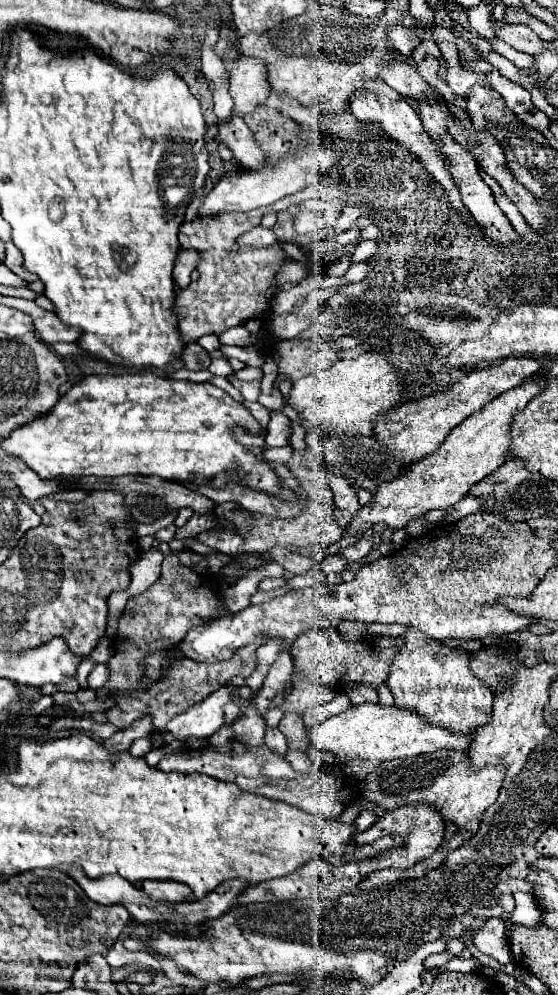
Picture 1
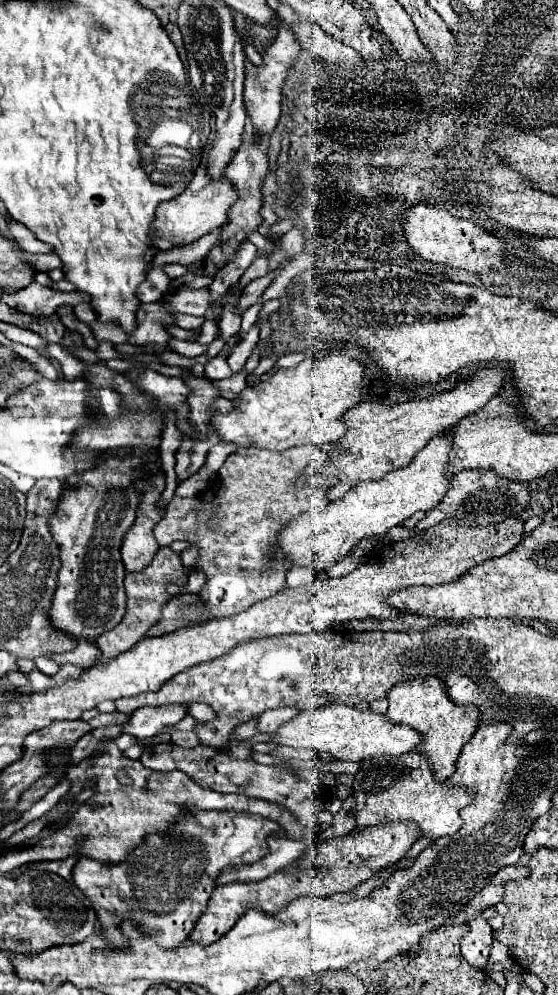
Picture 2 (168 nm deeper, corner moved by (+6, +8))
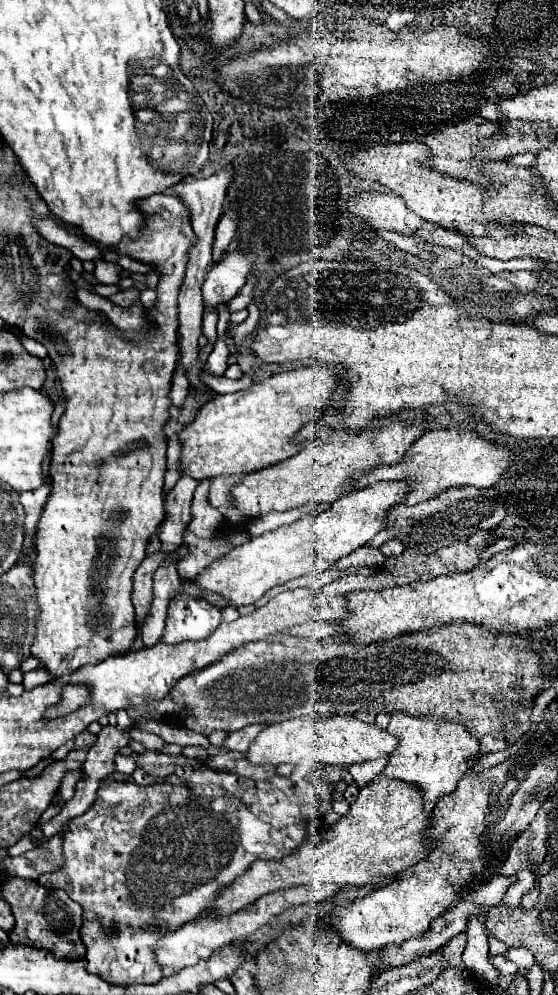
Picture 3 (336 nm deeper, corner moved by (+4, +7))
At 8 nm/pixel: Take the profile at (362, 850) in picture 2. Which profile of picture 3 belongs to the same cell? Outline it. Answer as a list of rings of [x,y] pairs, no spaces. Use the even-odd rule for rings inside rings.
[[[295,886],[291,890],[277,890],[271,892],[259,900],[255,900],[253,904],[249,904],[247,908],[235,912],[229,918],[215,918],[215,916],[203,916],[197,922],[187,922],[183,924],[183,928],[161,936],[155,946],[151,948],[155,954],[155,960],[159,966],[163,968],[173,968],[175,972],[197,964],[199,960],[207,960],[215,950],[229,946],[233,942],[243,942],[249,940],[257,934],[257,930],[265,924],[269,924],[277,914],[281,914],[283,910],[287,910],[289,906],[297,906],[297,904],[307,904],[309,900],[309,890],[307,886]]]

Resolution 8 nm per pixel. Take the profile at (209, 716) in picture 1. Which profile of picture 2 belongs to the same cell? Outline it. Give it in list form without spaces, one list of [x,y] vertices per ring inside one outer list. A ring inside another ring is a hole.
[[[185,703],[165,707],[141,707],[131,715],[127,723],[123,723],[123,733],[135,735],[139,739],[149,739],[153,735],[163,733],[167,727],[179,723],[187,715],[189,707]]]

